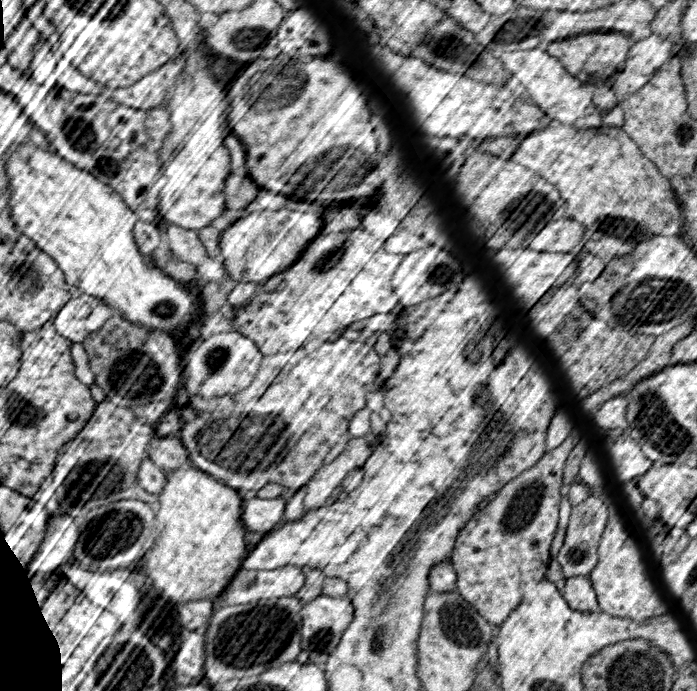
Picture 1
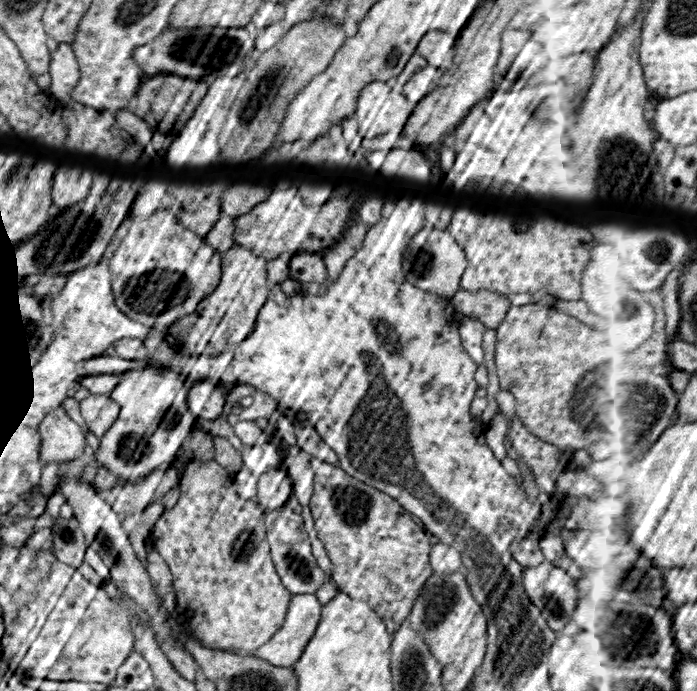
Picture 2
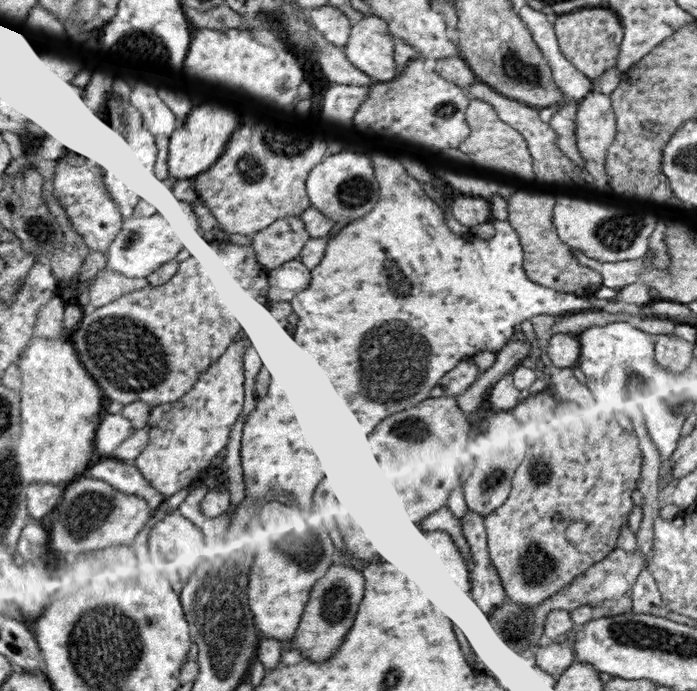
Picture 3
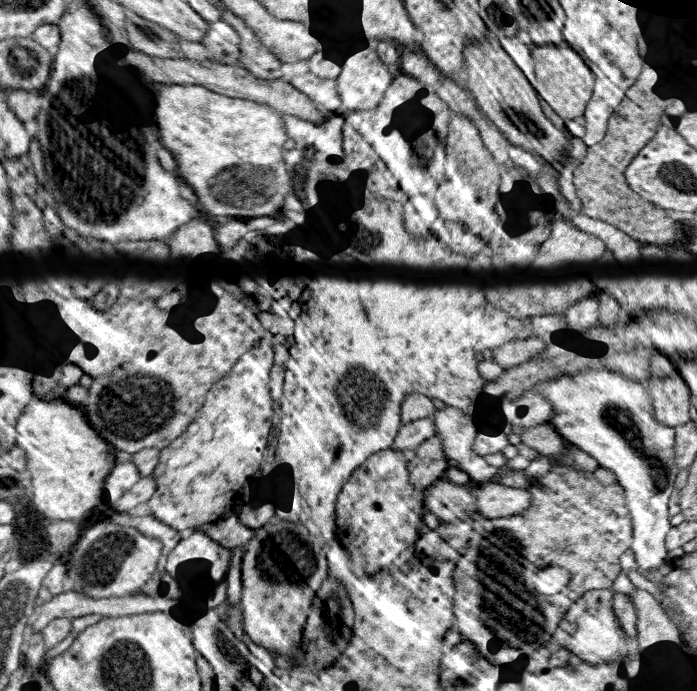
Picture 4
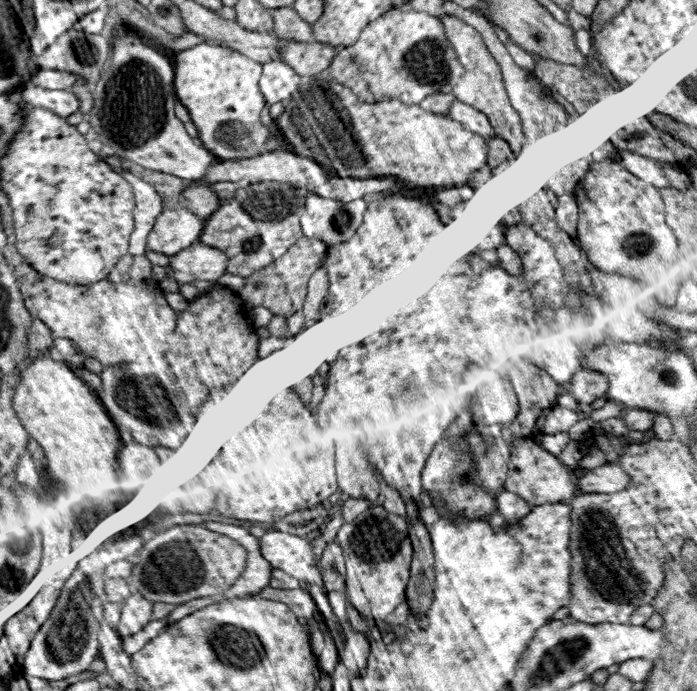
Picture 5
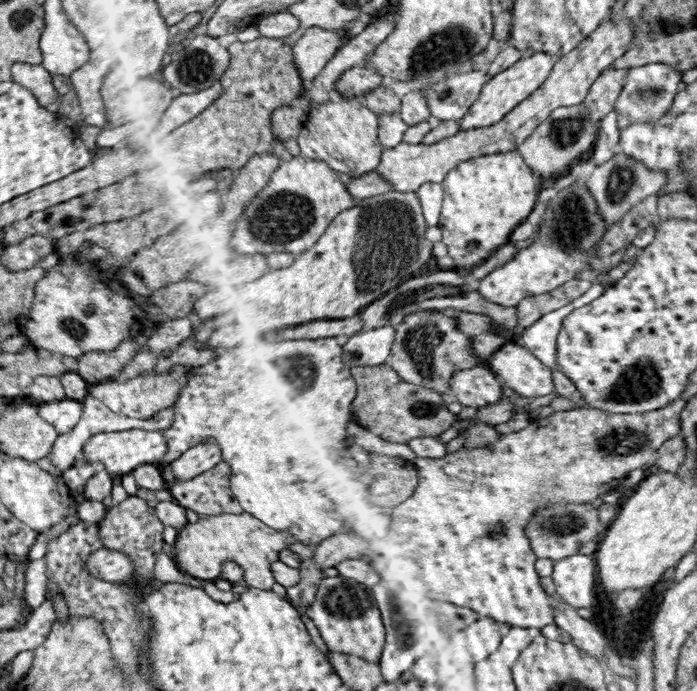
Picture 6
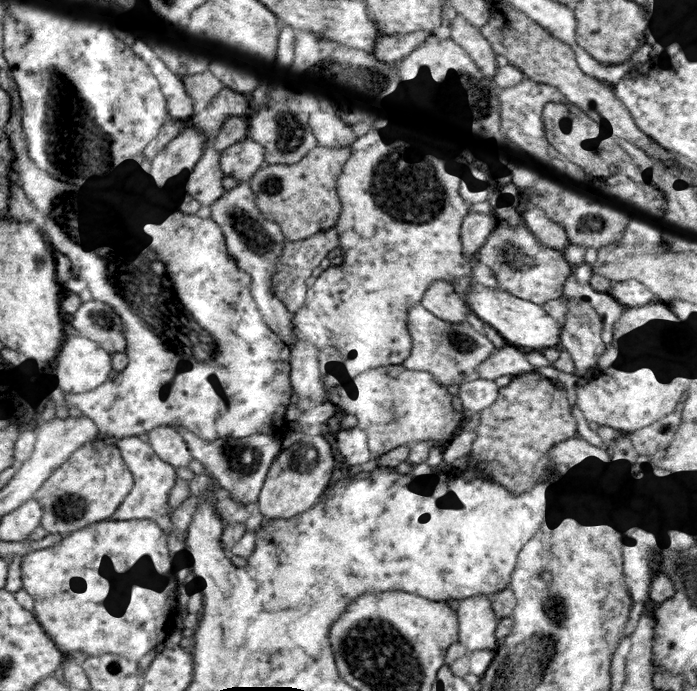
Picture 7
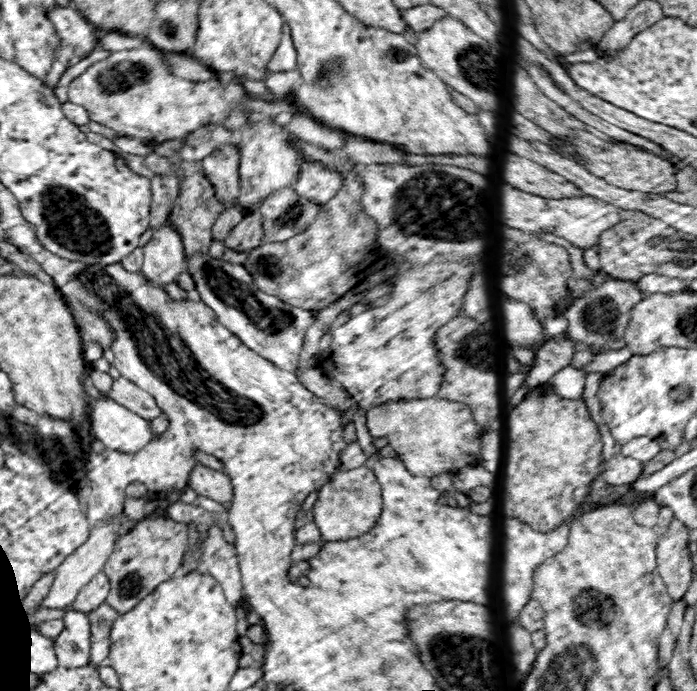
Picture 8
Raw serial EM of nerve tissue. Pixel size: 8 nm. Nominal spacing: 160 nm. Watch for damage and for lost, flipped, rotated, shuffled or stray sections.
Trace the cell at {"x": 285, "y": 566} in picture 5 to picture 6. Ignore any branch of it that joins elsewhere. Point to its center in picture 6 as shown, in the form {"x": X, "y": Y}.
{"x": 477, "y": 640}

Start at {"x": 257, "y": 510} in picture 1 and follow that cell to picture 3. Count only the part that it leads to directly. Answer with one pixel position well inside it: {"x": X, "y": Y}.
{"x": 115, "y": 430}

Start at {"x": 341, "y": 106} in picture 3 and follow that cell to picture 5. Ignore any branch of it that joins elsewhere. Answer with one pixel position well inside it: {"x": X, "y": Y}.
{"x": 279, "y": 81}

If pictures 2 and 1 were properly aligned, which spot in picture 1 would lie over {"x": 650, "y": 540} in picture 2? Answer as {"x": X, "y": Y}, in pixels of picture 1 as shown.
{"x": 207, "y": 558}

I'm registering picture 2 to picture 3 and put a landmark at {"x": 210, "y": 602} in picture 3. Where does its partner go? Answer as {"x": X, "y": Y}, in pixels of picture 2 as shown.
{"x": 533, "y": 642}

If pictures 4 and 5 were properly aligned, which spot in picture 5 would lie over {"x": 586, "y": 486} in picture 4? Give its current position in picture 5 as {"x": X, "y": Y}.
{"x": 654, "y": 451}

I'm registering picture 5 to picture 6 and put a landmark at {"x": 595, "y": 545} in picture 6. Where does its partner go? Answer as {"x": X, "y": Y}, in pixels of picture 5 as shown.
{"x": 97, "y": 425}

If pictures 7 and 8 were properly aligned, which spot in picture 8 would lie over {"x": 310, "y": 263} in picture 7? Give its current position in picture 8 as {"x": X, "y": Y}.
{"x": 331, "y": 322}

